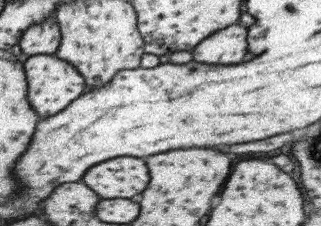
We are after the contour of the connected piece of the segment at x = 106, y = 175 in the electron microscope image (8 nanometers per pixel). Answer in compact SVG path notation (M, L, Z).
M113 157L109 161L101 161L101 165L93 165L85 171L81 181L99 197L129 199L143 191L147 179L147 167L141 159Z

